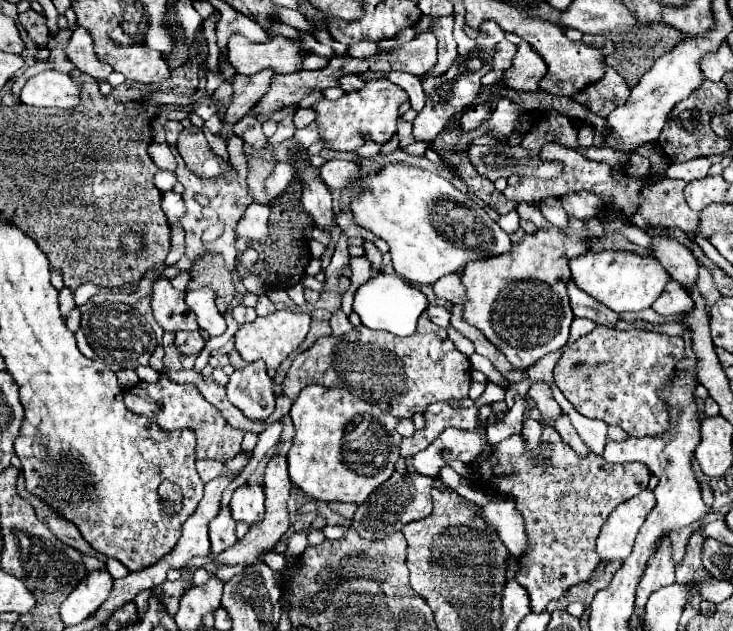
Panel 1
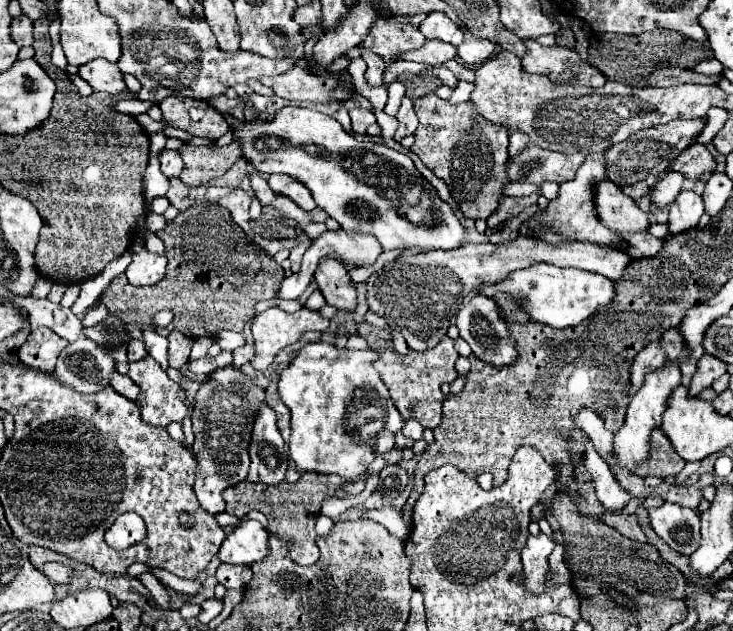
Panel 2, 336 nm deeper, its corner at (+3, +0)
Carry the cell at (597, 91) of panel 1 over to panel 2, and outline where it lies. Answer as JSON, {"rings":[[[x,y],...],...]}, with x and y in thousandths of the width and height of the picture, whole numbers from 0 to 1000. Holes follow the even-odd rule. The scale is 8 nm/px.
{"rings":[[[716,63],[719,82],[711,89],[711,108],[716,114],[746,117],[754,130],[776,130],[793,136],[817,139],[825,133],[825,117],[812,105],[795,98],[784,79],[752,73],[744,76],[733,63]]]}

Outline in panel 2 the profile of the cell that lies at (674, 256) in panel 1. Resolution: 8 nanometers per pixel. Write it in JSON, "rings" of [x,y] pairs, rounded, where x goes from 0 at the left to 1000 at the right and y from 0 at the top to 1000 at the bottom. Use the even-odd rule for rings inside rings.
{"rings":[[[834,285],[814,288],[809,311],[814,345],[823,358],[839,368],[883,368],[885,349],[883,336],[872,333],[866,320],[847,304]]]}

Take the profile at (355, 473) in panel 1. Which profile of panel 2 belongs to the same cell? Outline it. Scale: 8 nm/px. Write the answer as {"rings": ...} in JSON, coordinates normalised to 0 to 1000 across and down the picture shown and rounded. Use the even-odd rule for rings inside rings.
{"rings":[[[443,542],[416,545],[402,571],[383,590],[381,624],[386,640],[397,650],[397,700],[394,719],[408,748],[462,751],[468,758],[484,758],[501,745],[501,739],[528,713],[539,707],[539,688],[550,678],[553,666],[531,631],[528,612],[517,599],[509,574],[517,561],[509,552],[501,555],[460,555]]]}

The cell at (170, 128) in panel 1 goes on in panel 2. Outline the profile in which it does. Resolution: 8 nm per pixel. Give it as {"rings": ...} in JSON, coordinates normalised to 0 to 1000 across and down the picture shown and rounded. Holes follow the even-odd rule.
{"rings":[[[222,238],[220,269],[228,276],[228,282],[244,282],[244,276],[250,269],[250,254],[241,238]]]}

